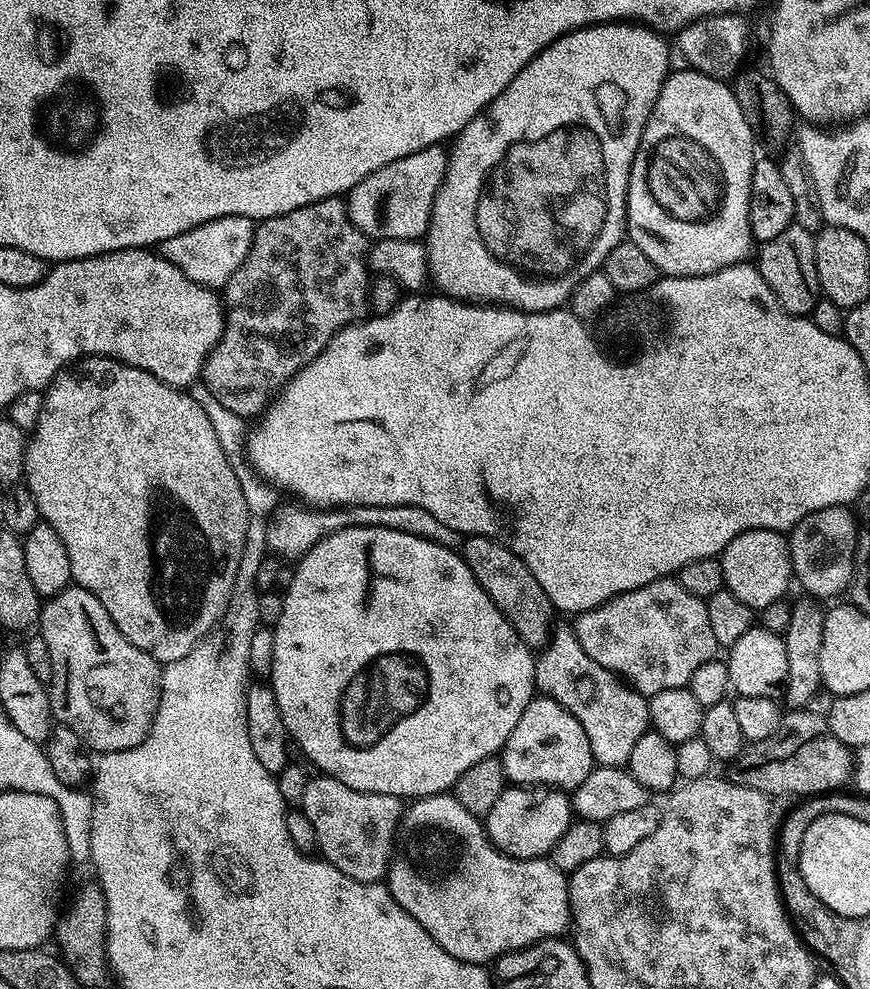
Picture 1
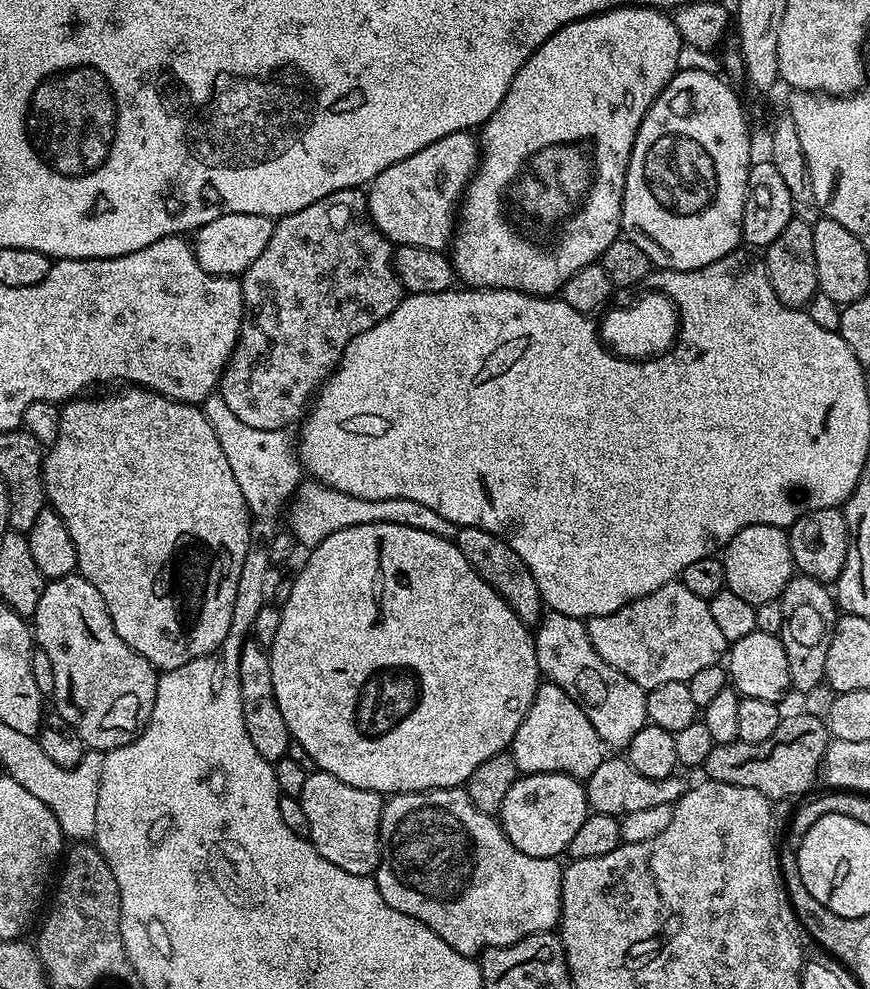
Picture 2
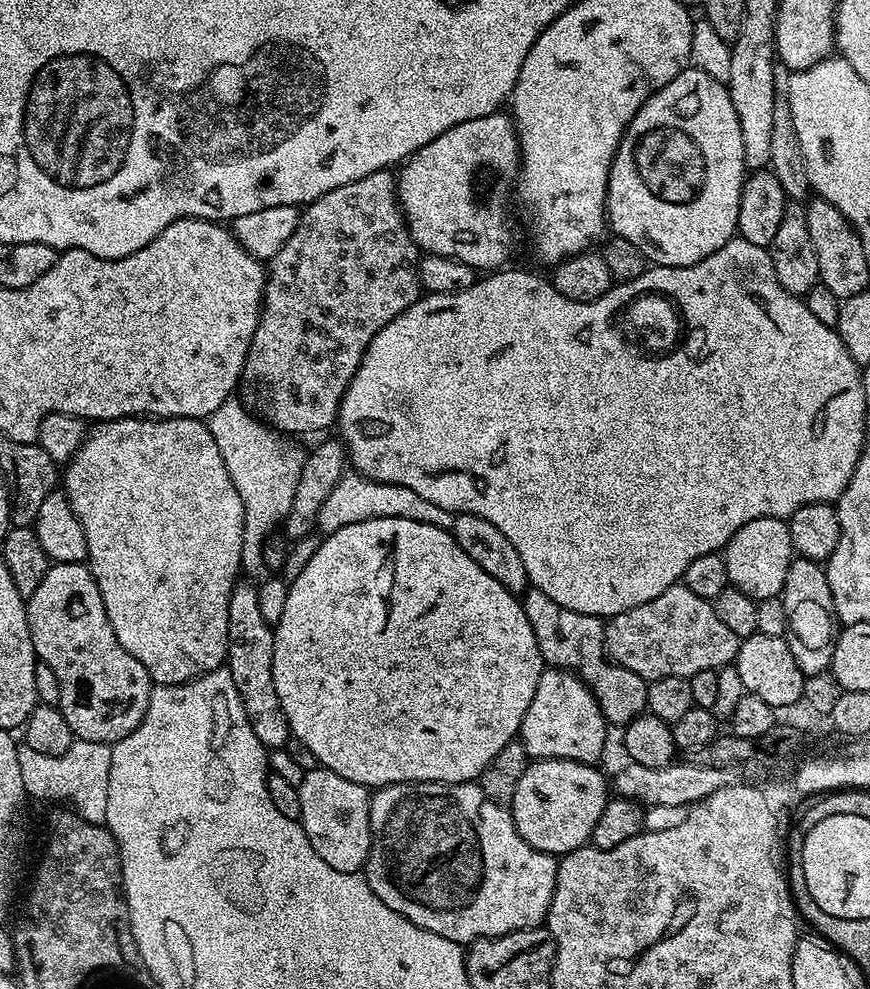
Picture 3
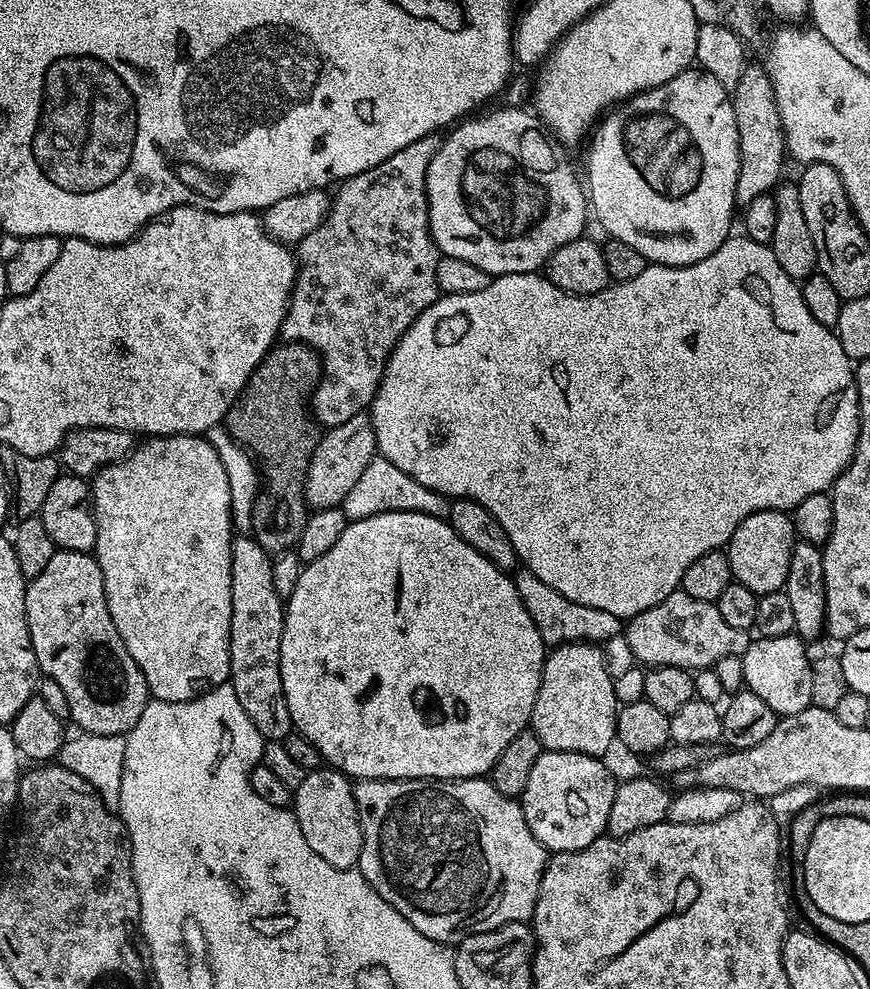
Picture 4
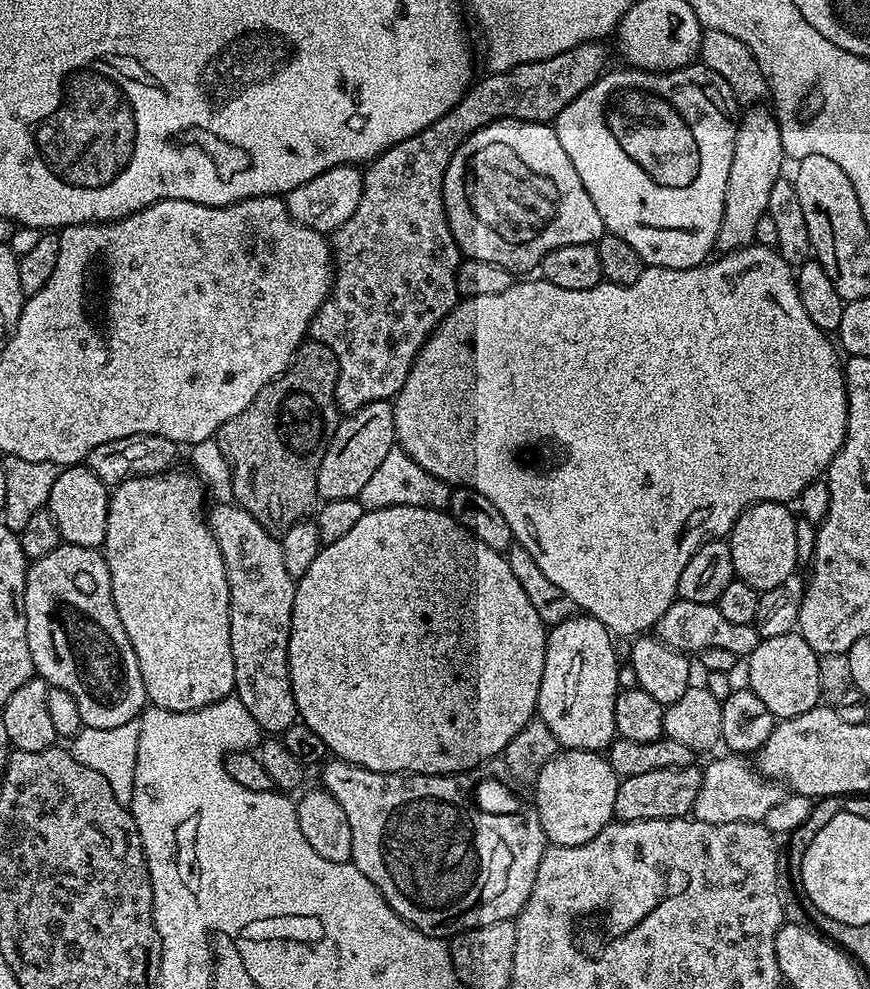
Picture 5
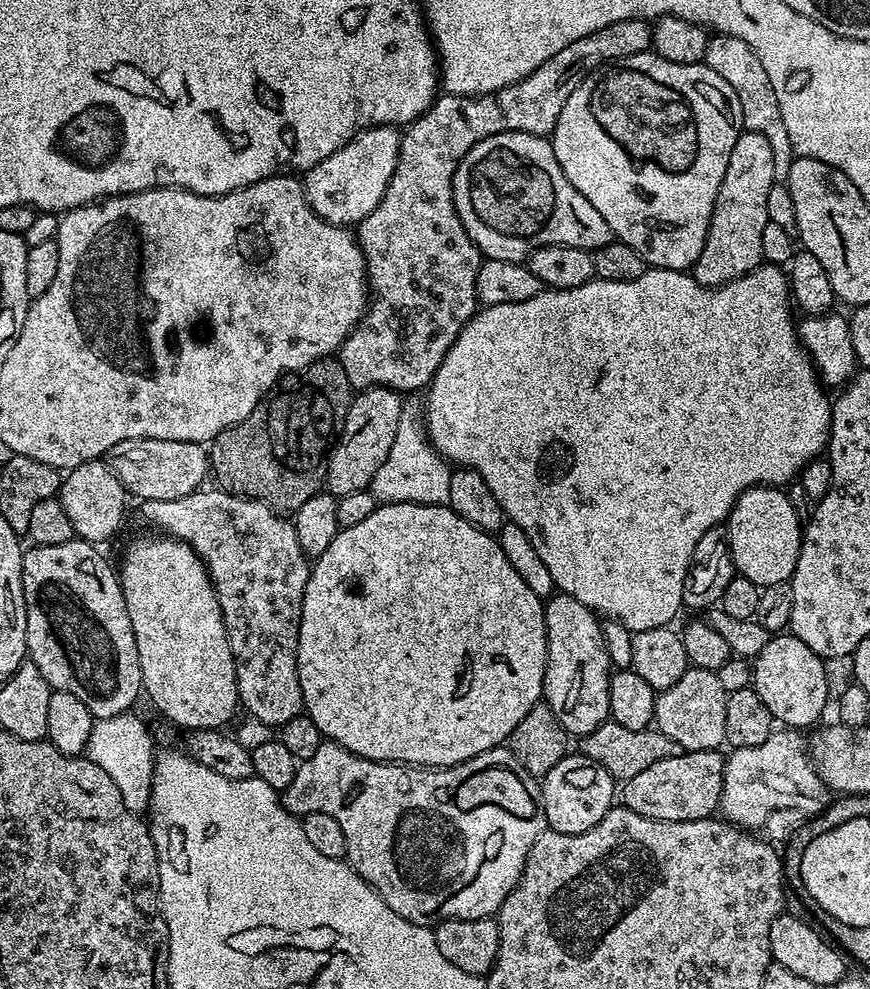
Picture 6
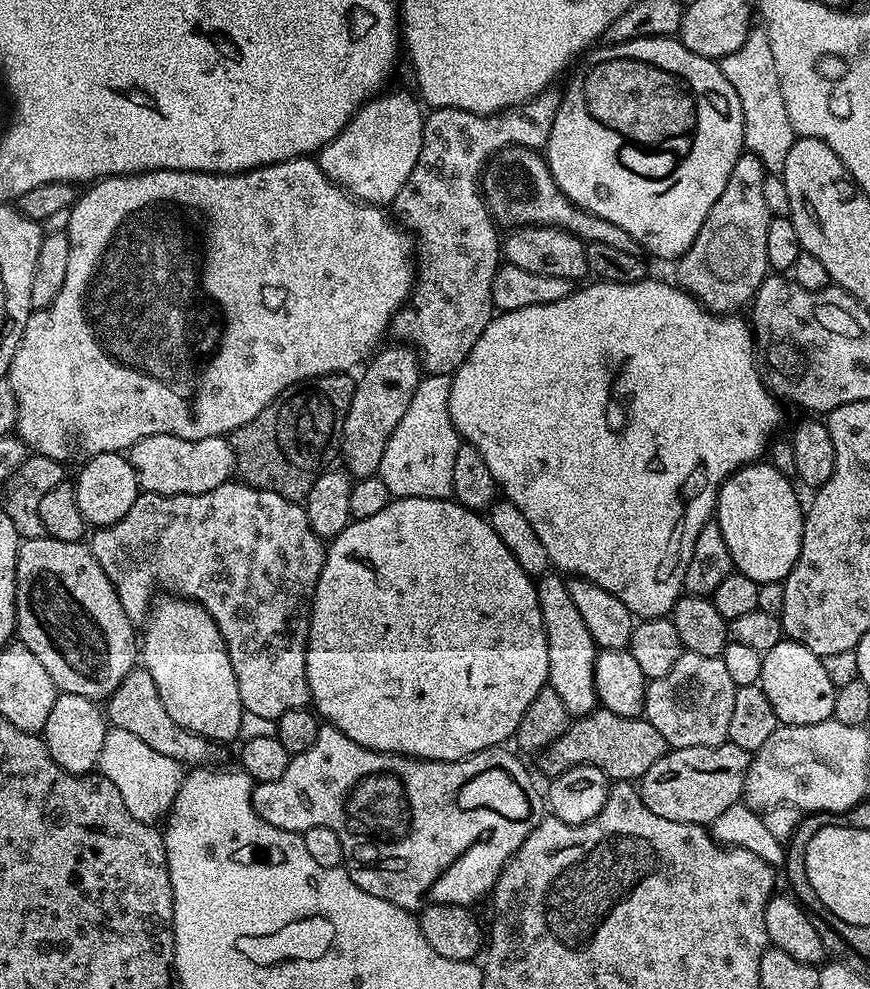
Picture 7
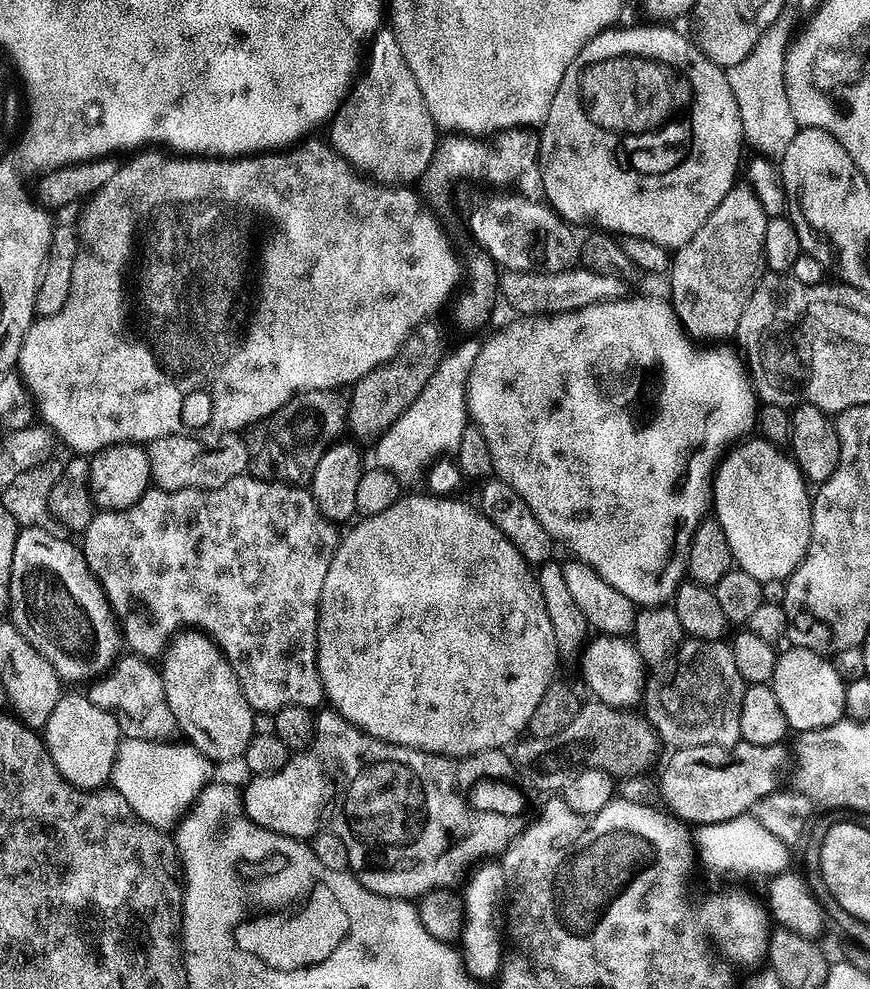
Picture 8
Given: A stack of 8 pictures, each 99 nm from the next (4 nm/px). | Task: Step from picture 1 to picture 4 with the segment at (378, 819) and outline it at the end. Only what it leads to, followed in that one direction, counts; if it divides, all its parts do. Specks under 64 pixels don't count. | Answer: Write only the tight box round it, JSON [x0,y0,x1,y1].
[294,766,362,870]

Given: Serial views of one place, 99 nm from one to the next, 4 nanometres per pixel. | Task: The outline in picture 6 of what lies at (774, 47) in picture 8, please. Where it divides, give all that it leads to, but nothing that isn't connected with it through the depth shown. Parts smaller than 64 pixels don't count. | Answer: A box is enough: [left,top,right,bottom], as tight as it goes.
[703,35,794,181]

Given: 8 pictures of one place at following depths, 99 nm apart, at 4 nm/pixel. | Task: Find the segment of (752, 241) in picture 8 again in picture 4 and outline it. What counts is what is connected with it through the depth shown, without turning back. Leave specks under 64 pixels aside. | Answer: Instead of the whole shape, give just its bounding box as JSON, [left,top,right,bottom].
[731,67,786,205]

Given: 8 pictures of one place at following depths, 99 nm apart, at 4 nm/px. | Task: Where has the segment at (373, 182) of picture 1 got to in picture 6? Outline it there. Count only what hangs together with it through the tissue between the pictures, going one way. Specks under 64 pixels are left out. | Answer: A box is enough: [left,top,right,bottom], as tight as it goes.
[454,132,614,264]

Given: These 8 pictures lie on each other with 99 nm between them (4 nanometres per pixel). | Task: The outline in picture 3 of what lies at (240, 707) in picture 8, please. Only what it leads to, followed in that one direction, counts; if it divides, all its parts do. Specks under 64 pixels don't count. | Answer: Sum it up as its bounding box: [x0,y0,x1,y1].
[62,416,244,685]

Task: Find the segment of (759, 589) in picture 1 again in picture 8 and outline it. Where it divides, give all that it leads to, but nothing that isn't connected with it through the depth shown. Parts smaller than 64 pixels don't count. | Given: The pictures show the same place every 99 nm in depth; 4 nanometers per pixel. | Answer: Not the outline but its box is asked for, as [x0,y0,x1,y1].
[711,438,812,582]

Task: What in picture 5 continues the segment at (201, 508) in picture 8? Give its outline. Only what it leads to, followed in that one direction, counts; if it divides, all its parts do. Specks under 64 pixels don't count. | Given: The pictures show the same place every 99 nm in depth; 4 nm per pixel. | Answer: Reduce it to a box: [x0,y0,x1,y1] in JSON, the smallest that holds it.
[207,503,297,734]

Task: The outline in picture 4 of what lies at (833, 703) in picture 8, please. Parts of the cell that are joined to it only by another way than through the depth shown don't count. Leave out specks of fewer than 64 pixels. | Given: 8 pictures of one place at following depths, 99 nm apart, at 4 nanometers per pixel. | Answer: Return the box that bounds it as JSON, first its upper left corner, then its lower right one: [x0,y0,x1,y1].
[743,634,813,717]

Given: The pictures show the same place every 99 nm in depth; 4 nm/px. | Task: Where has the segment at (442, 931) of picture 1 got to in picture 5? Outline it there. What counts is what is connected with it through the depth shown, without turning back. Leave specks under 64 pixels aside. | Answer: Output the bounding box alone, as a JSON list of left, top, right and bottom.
[322,758,546,938]

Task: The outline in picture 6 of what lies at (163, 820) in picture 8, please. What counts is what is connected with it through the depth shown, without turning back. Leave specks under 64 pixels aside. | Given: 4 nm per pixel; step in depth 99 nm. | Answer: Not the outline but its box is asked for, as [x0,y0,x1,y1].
[86,710,158,814]

